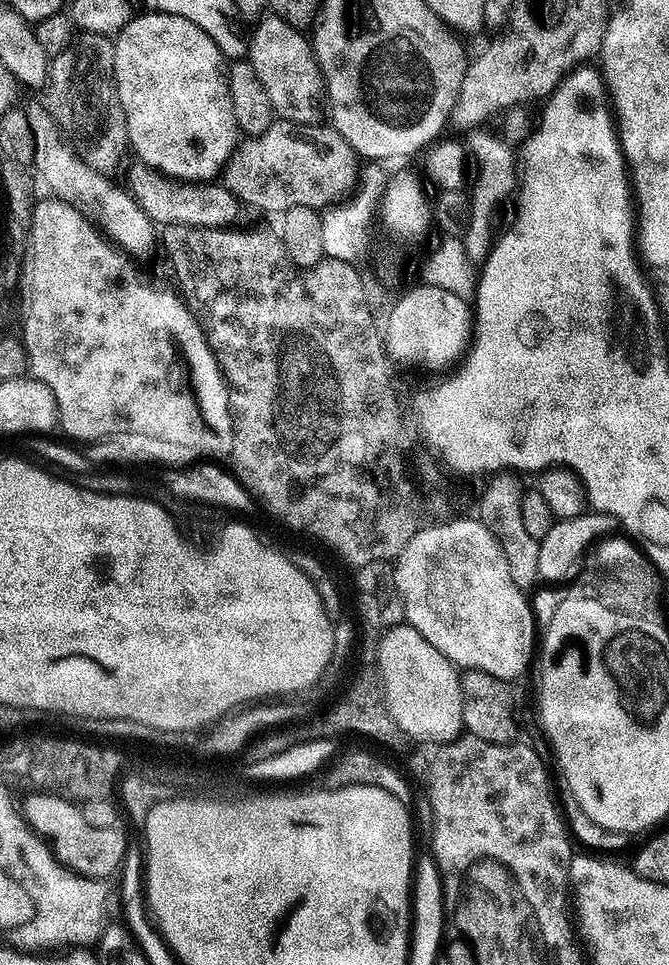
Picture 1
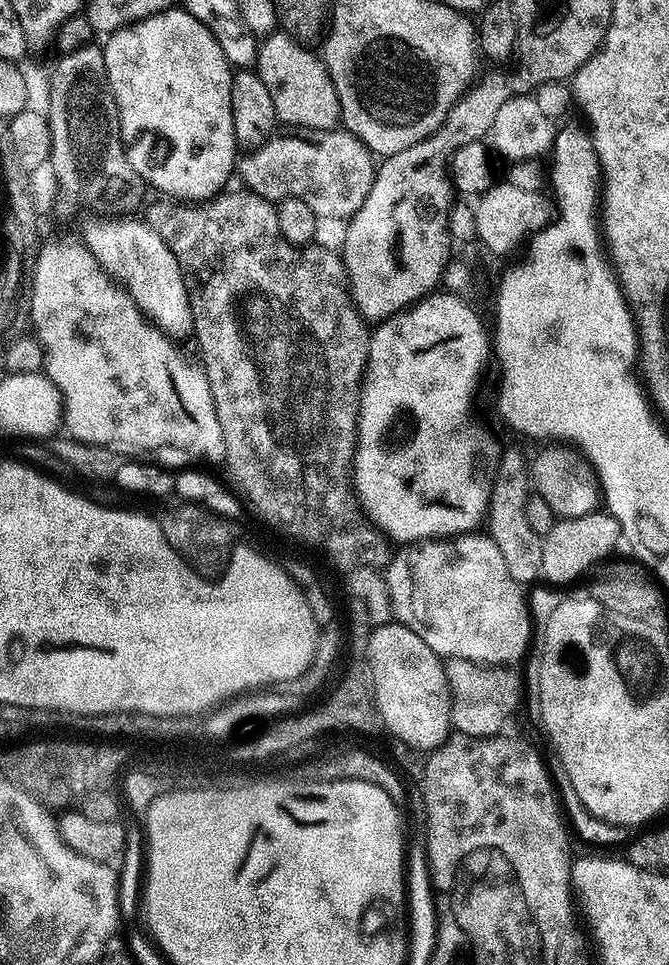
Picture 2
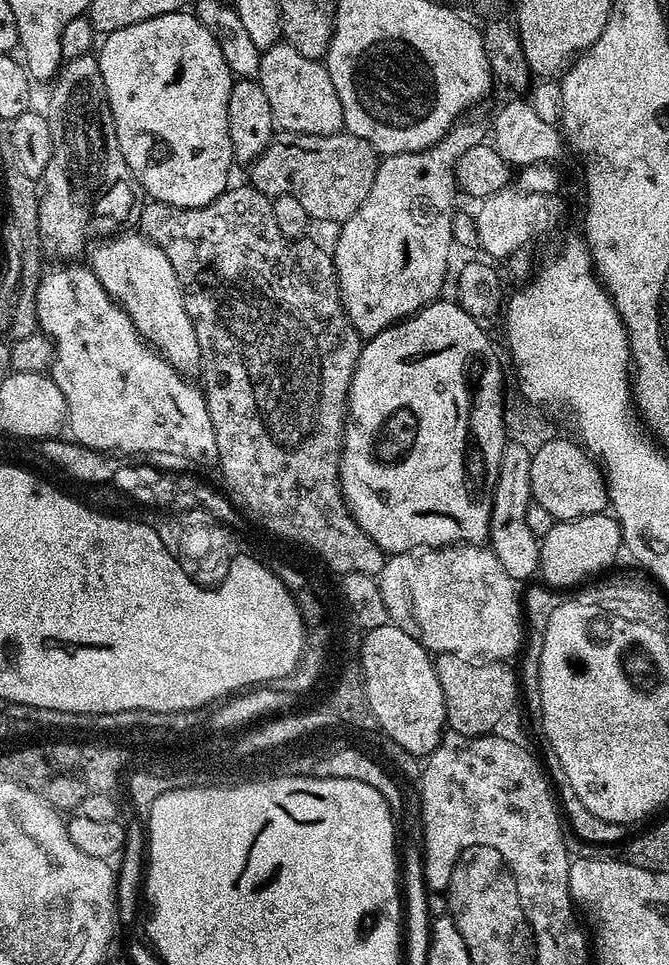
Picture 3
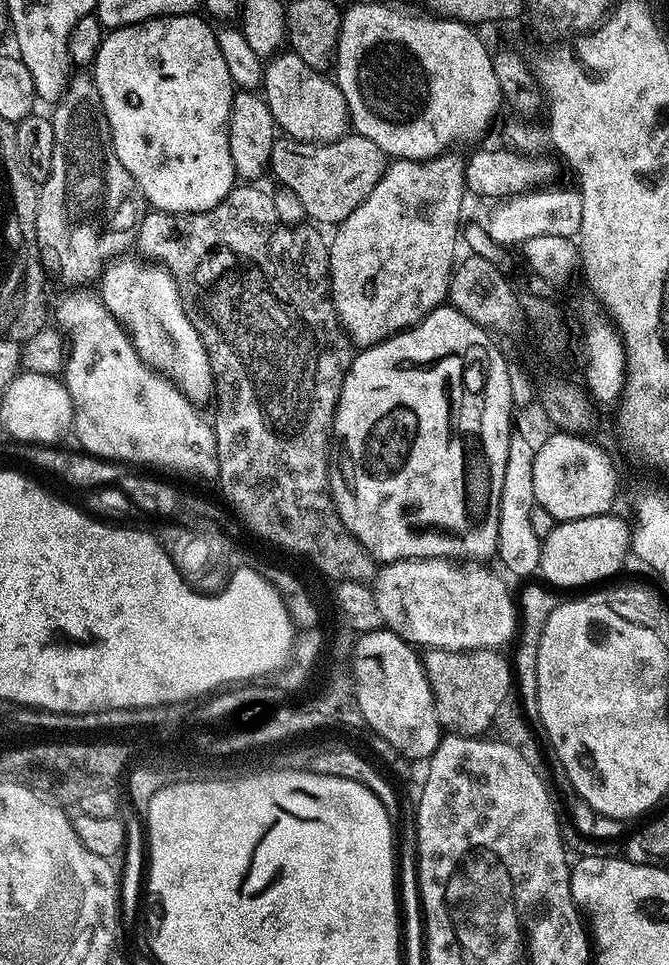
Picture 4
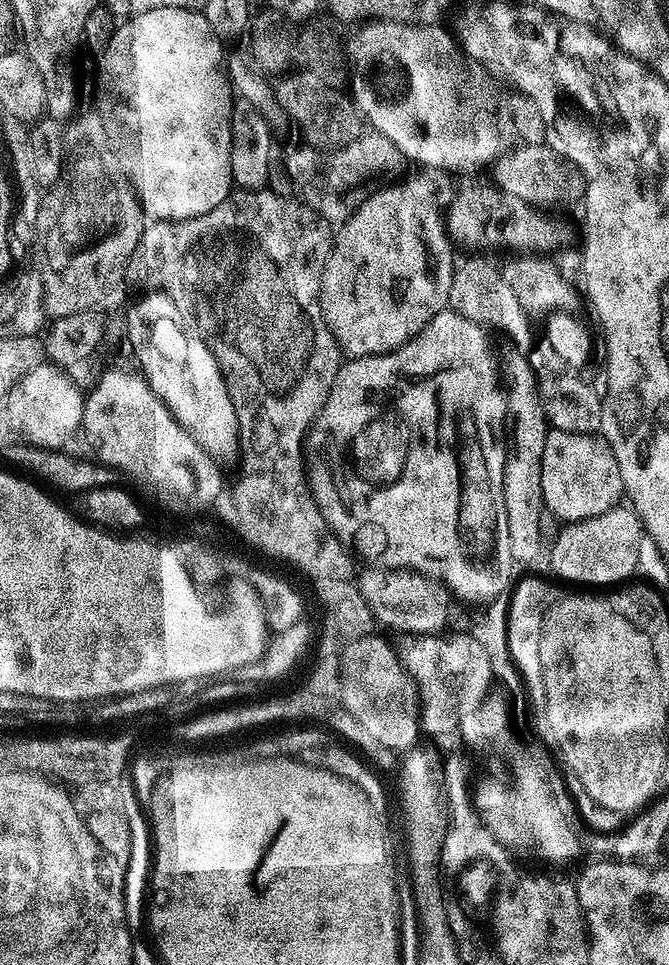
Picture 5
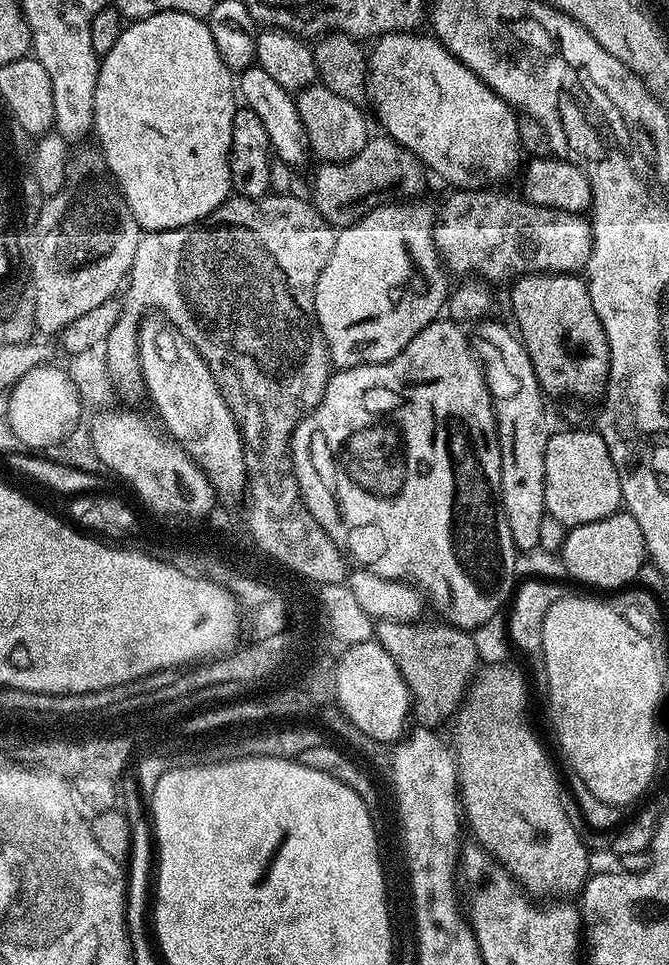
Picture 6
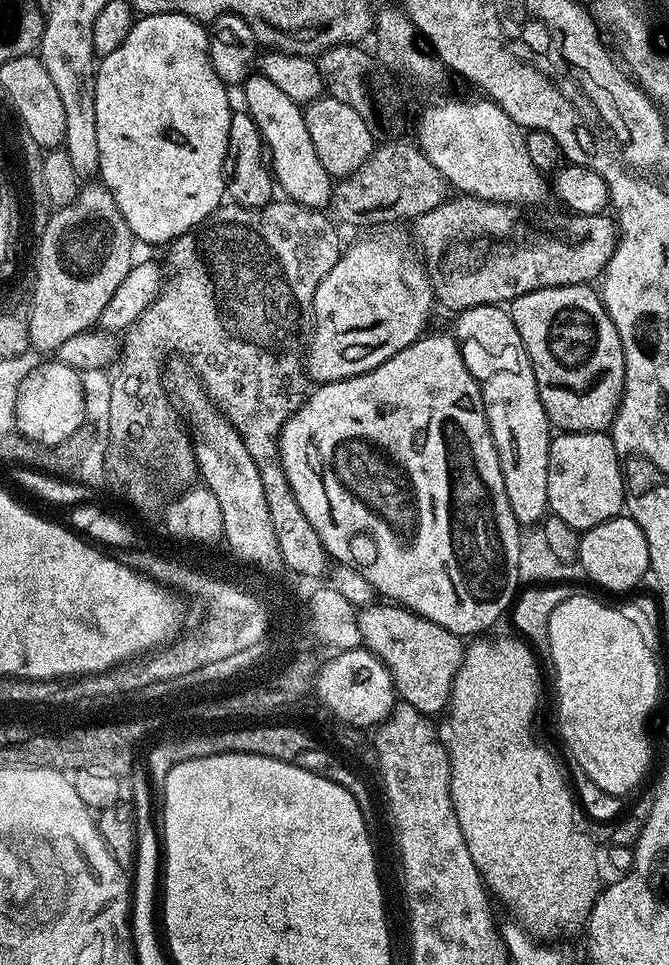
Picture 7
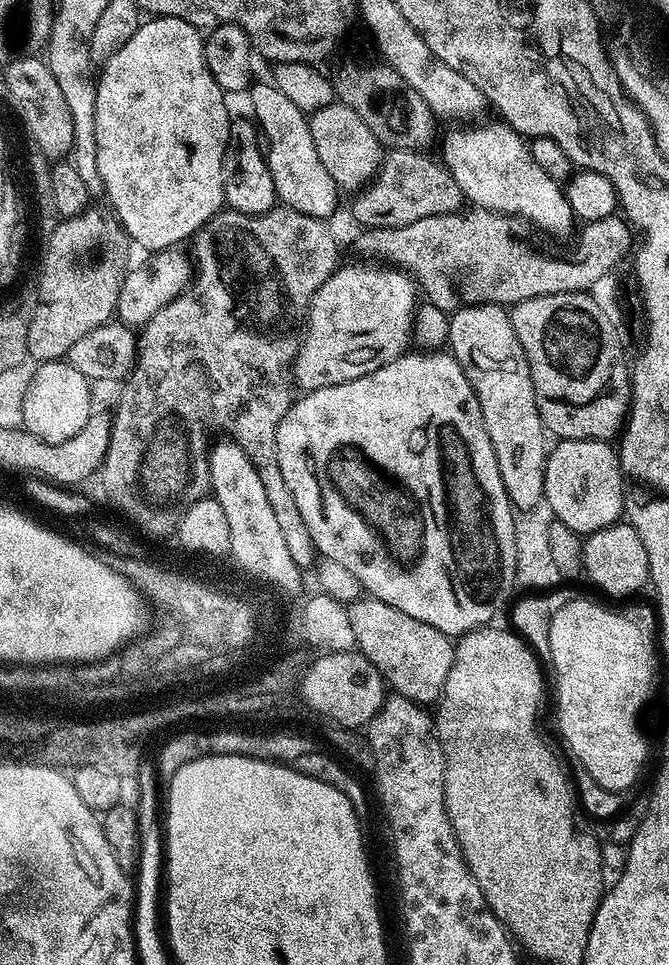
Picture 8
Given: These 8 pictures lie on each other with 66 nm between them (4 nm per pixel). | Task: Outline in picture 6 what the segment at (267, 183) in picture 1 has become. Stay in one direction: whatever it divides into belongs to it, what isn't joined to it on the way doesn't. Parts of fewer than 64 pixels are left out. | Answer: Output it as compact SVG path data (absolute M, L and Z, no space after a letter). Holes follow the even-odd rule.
M387 134L373 135L366 146L358 154L354 154L348 160L334 160L321 163L320 169L312 176L312 196L311 203L322 214L322 218L337 229L347 228L355 220L361 220L368 213L368 209L377 202L383 201L387 192L392 192L395 188L401 188L404 192L416 192L420 188L420 183L426 175L425 169L417 160L414 153L408 151L397 140L393 140Z

